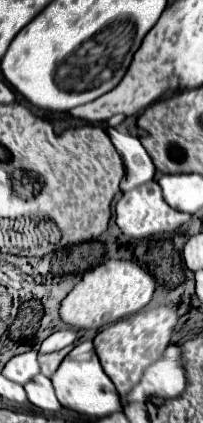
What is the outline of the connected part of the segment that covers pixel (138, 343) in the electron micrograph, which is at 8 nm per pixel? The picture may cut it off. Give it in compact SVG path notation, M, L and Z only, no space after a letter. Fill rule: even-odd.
M152 307L152 309L144 309L136 315L130 315L126 319L120 319L120 321L108 325L94 337L94 347L100 357L100 363L106 371L106 375L116 385L122 407L126 407L126 395L140 381L146 367L156 363L162 357L164 349L170 345L170 335L172 335L176 323L178 323L178 313L174 309Z

